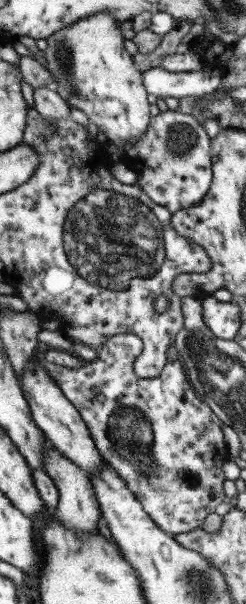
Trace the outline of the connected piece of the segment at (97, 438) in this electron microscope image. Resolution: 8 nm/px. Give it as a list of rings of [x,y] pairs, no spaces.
[[[133,334],[114,335],[96,350],[96,359],[83,362],[83,364],[79,365],[76,369],[59,366],[53,363],[46,363],[44,369],[49,373],[48,377],[51,377],[55,381],[55,384],[62,390],[63,396],[67,398],[67,402],[77,410],[102,460],[107,461],[110,467],[115,469],[119,478],[122,478],[126,482],[127,488],[135,495],[135,498],[141,504],[141,508],[148,514],[148,517],[154,521],[155,526],[169,535],[201,528],[205,516],[207,516],[209,512],[213,512],[215,506],[223,501],[225,497],[223,495],[223,486],[221,485],[225,479],[222,473],[222,464],[230,460],[230,456],[227,451],[227,446],[225,445],[225,440],[223,439],[223,433],[221,433],[223,424],[219,422],[217,416],[198,398],[194,390],[190,387],[183,370],[182,362],[179,360],[177,350],[173,347],[173,344],[169,345],[169,349],[167,349],[166,363],[163,365],[160,373],[153,378],[139,378],[134,373],[133,365],[137,360],[137,356],[141,354],[142,343],[141,340]]]

